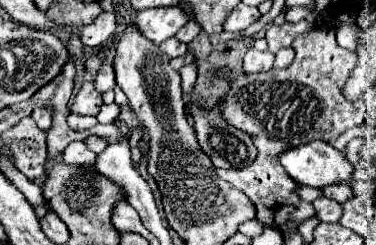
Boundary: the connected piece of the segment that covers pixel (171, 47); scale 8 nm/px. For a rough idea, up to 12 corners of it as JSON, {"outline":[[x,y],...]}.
{"outline":[[175,36],[167,38],[159,48],[169,58],[187,52],[187,44]]}

